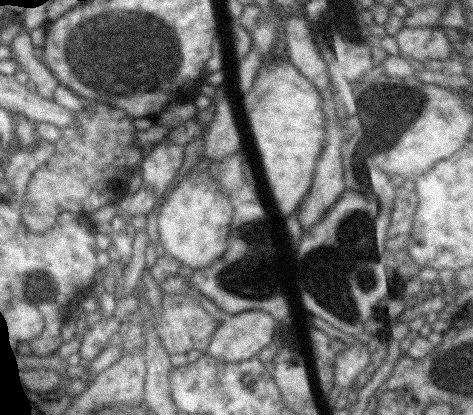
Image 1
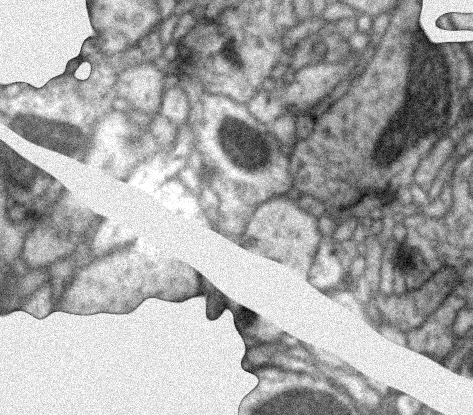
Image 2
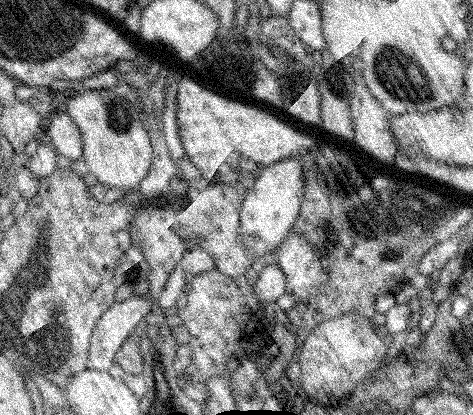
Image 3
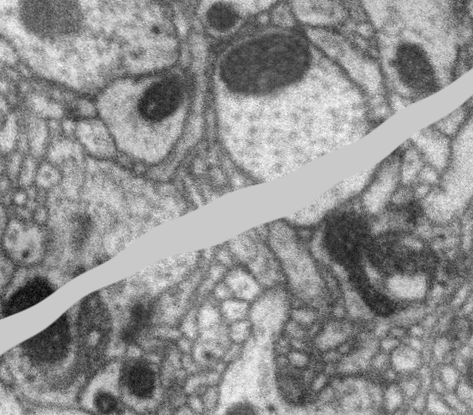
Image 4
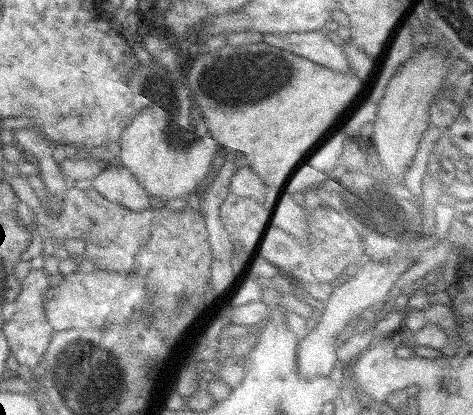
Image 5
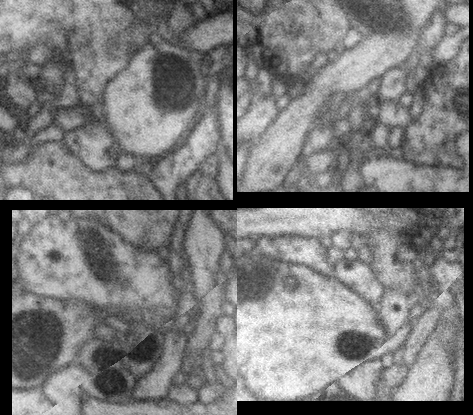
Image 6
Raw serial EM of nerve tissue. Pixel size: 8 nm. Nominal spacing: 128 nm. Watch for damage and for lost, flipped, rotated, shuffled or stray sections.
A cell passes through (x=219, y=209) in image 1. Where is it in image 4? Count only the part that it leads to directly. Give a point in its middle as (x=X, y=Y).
(x=144, y=115)

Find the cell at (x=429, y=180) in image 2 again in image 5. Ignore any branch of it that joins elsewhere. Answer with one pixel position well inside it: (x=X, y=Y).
(x=25, y=330)

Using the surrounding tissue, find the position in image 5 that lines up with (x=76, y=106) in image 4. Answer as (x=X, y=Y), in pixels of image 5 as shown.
(x=95, y=166)

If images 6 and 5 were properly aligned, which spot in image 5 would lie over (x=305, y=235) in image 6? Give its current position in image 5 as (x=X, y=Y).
(x=296, y=28)

